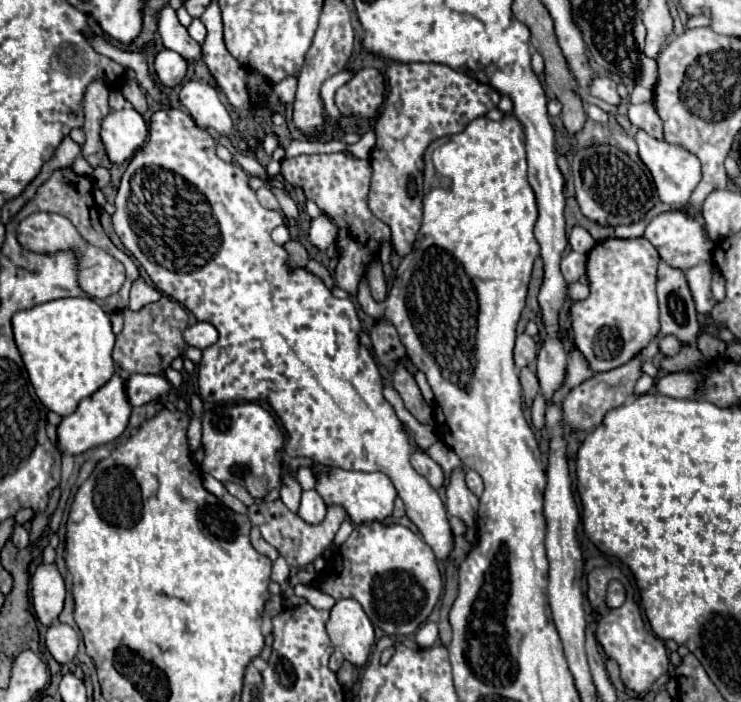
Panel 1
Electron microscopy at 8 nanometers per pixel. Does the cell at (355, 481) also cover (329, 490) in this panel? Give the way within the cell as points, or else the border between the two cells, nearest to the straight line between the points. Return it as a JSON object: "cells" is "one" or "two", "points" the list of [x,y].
{"cells":"one","points":[[342,483]]}

